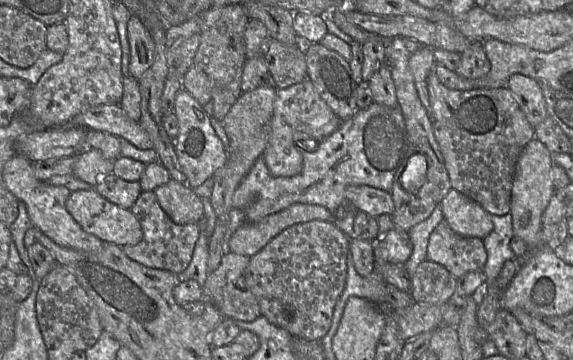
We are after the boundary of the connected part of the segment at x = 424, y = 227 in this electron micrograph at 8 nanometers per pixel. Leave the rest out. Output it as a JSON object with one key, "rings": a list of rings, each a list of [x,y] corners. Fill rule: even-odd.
{"rings":[[[440,203],[427,219],[410,229],[409,236],[413,249],[411,256],[404,265],[411,279],[417,266],[427,258],[429,237],[443,219],[444,216]]]}

